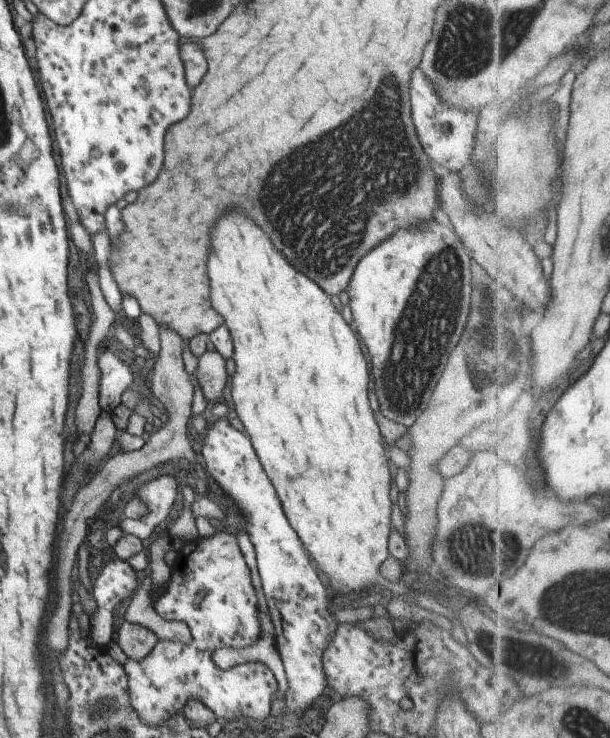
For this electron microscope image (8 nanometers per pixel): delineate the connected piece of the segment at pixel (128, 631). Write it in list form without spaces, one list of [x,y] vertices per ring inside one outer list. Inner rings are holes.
[[[124,622],[117,630],[114,641],[127,660],[140,661],[151,652],[158,639],[148,628]]]

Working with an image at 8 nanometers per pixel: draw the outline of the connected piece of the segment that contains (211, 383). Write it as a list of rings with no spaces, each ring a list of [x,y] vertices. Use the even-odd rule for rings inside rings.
[[[215,350],[205,351],[198,356],[194,376],[207,400],[217,398],[227,384],[228,374],[224,358]]]

